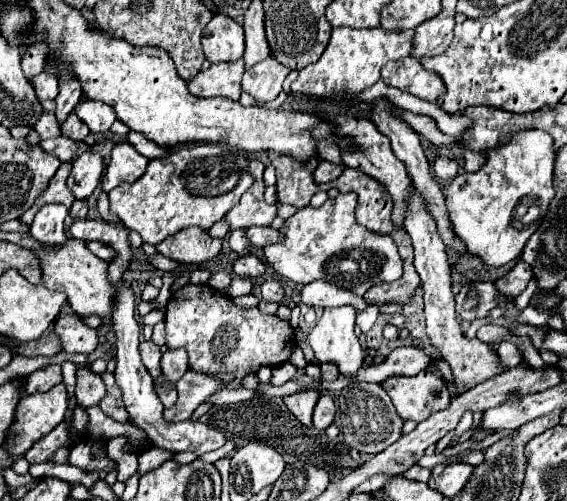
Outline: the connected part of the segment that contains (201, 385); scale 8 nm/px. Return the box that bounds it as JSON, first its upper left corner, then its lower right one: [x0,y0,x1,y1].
[165,370,233,422]

